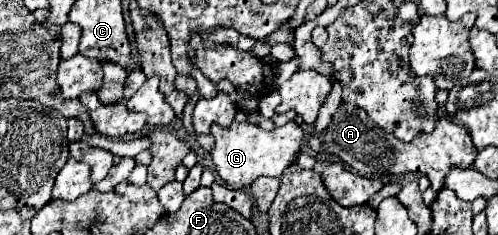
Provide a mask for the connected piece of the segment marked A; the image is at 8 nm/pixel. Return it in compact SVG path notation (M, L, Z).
M346 101L338 105L330 125L324 129L322 135L324 135L322 143L324 149L340 157L348 167L352 167L360 175L372 177L372 175L400 175L420 171L430 179L434 191L442 189L448 167L452 165L472 167L476 157L476 149L472 145L472 139L468 137L468 131L462 125L454 125L446 117L436 121L432 133L418 133L410 143L404 143L396 139L392 133L382 131L360 107L346 105Z

